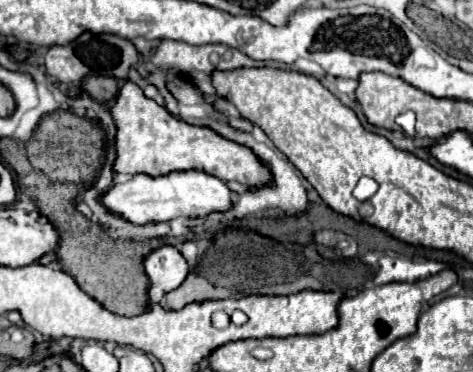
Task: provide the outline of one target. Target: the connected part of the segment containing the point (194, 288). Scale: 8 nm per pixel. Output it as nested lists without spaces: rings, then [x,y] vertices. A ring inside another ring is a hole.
[[[190,273],[178,289],[174,289],[166,295],[164,305],[170,307],[170,309],[180,309],[180,307],[194,303],[194,301],[200,303],[200,301],[206,301],[206,299],[226,299],[226,297],[232,297],[230,289],[214,285],[198,273]]]

